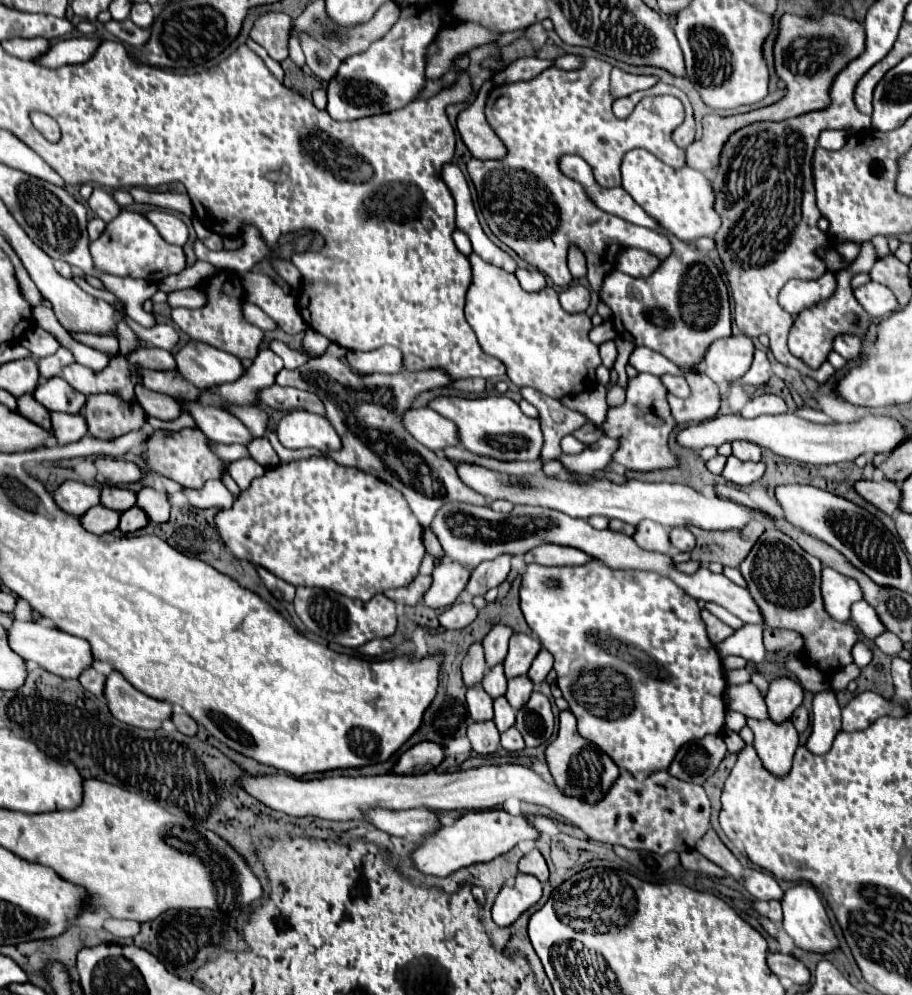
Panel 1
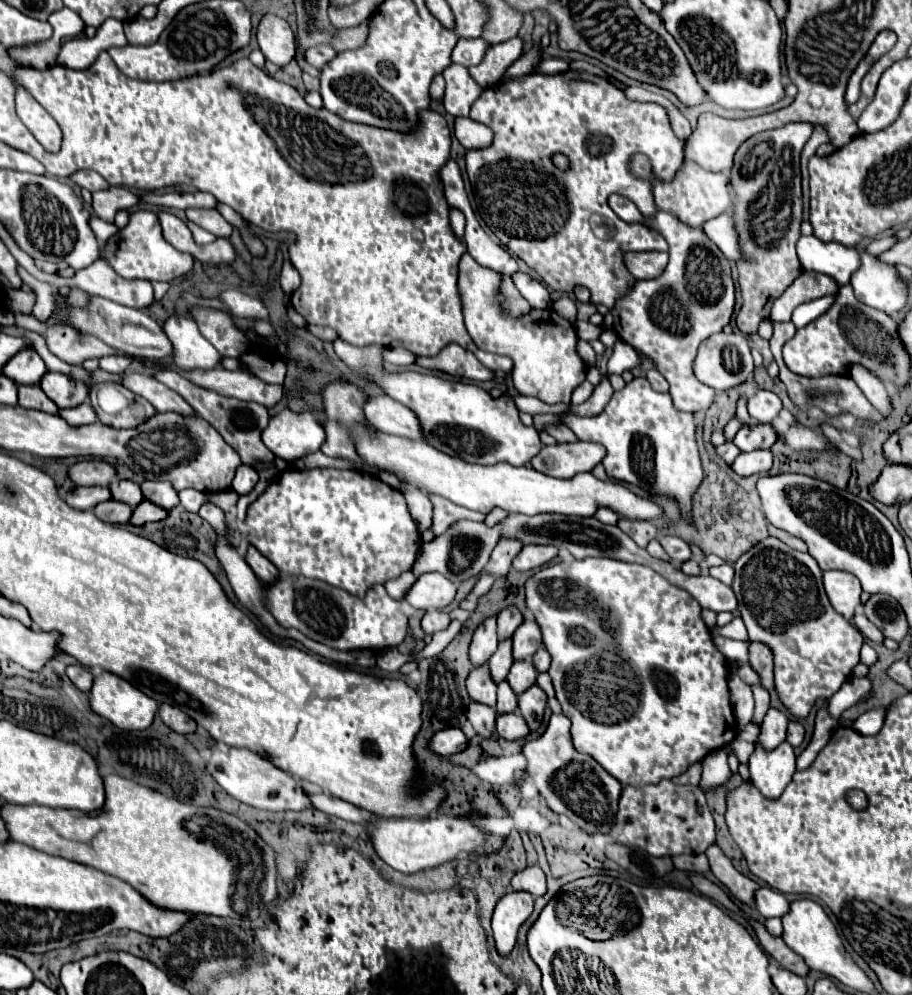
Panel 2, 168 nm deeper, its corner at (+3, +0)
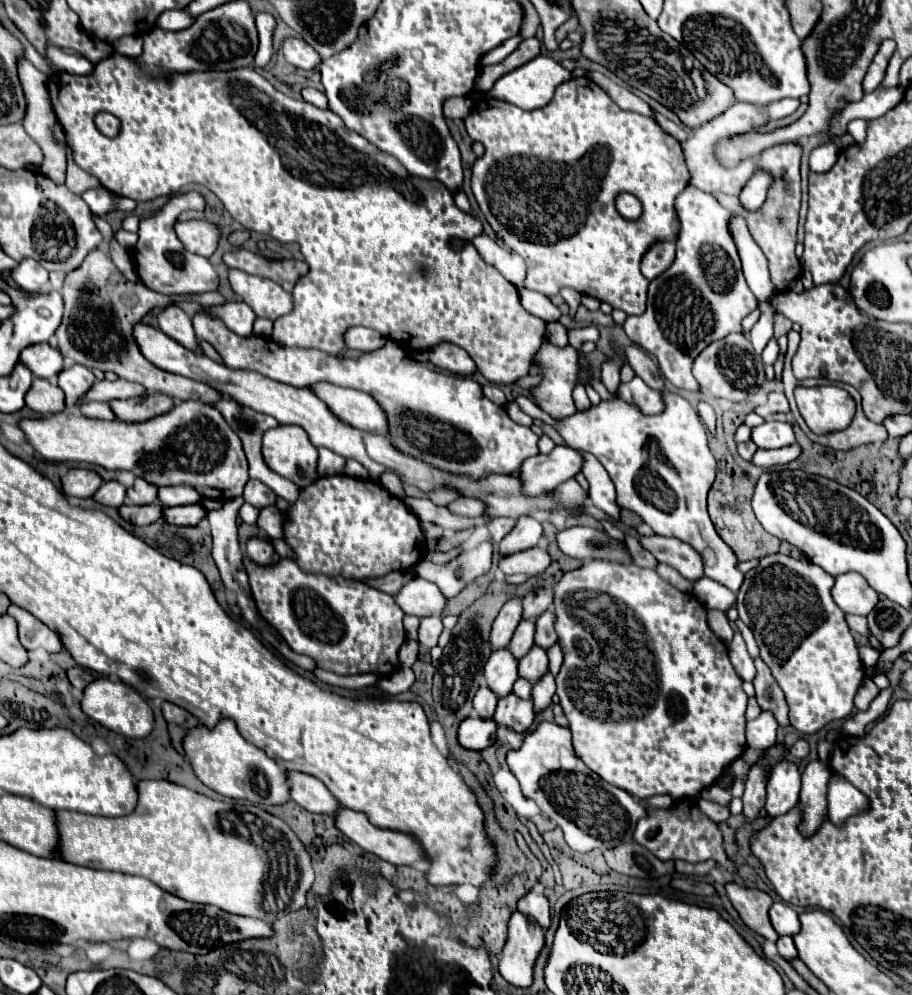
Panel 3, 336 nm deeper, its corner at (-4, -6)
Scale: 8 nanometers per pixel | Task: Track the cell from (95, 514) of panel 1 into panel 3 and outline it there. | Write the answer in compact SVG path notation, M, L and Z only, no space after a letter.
M121 505L119 515L131 525L151 525L161 517L161 505Z

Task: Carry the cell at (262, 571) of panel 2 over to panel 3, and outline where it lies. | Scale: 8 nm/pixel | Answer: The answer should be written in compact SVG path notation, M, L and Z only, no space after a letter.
M249 539L247 541L247 557L257 565L271 565L279 559L275 549L265 539Z

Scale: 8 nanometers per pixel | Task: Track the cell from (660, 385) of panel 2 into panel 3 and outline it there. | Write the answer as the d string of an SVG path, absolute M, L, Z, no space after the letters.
M637 345L627 347L627 359L629 365L633 367L633 371L651 387L651 389L663 389L663 377L659 373L657 363L653 361L653 357L649 357L643 349L639 349Z

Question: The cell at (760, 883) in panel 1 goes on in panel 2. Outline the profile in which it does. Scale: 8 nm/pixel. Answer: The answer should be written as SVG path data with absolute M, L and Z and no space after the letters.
M760 887L756 891L756 909L760 911L762 917L766 917L766 919L784 917L784 913L788 913L788 907L790 907L790 903L782 893L778 893L770 887Z

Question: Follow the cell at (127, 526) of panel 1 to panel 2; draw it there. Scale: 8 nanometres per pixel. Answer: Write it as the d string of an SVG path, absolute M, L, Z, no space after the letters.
M144 499L144 501L134 509L130 523L132 523L132 525L144 525L144 523L148 523L148 521L162 521L162 519L166 519L166 517L168 517L168 509L162 509L162 507L158 507L158 505L154 505L154 503L150 503L150 501Z

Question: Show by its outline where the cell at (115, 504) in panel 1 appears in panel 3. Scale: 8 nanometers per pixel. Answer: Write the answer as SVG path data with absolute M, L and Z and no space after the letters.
M137 479L135 485L127 489L127 499L133 505L151 505L157 501L157 489L155 489L155 485L151 485L143 479Z

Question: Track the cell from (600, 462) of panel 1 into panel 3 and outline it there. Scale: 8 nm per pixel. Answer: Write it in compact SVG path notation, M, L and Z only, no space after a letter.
M557 445L547 455L535 455L523 461L521 475L527 481L527 493L543 493L543 489L555 489L567 479L573 479L583 469L583 455L567 445Z

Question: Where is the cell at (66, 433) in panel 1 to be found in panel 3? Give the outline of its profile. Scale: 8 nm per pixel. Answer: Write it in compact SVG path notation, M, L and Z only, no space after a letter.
M93 401L93 403L81 403L81 413L85 415L85 417L91 417L91 419L113 419L115 415L111 413L111 409L109 409L109 405L107 403L99 403L99 401Z

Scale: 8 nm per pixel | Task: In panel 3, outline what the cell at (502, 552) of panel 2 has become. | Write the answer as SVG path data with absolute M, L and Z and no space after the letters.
M519 517L511 533L507 533L507 537L503 537L503 541L499 543L499 555L507 557L511 553L531 549L537 545L539 537L541 537L541 523L531 517Z

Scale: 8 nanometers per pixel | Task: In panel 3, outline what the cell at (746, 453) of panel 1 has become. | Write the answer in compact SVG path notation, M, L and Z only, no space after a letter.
M765 421L759 427L751 429L751 441L759 449L779 449L795 443L795 435L791 429L791 423L779 423L779 421Z

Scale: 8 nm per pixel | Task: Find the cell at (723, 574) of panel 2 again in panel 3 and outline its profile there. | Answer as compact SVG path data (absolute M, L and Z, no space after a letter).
M663 391L665 409L657 415L645 415L637 405L627 403L621 397L613 397L611 401L601 401L599 405L593 405L587 411L577 411L575 415L565 417L565 419L549 417L529 397L517 397L515 401L533 419L541 419L543 423L549 423L551 427L555 427L569 447L581 449L599 459L599 463L607 469L607 473L617 489L619 507L631 509L637 515L641 515L643 521L647 525L651 525L655 533L667 535L667 537L677 537L677 539L689 543L691 547L695 547L697 553L703 557L705 575L719 581L733 593L739 591L739 587L743 583L743 573L739 569L735 569L737 557L723 543L723 539L715 533L715 527L707 515L707 493L715 481L715 459L707 447L705 427L699 419L697 411L689 405L687 399L683 399L677 393Z

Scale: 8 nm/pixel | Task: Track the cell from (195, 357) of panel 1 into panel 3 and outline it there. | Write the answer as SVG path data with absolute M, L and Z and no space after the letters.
M175 305L165 307L165 309L159 313L157 321L159 321L159 329L161 329L163 333L167 333L169 337L173 337L173 339L179 341L181 345L187 345L189 351L201 353L201 349L199 349L199 339L197 339L197 335L195 335L191 317L187 317L179 307L175 307Z

